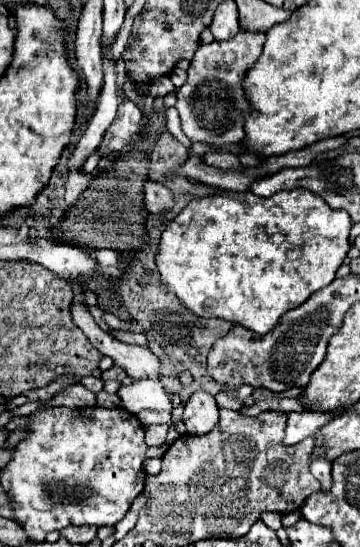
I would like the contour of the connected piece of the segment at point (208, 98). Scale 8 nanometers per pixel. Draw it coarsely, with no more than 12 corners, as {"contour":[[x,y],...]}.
{"contour":[[265,34],[201,44],[177,88],[191,142],[243,142]]}

